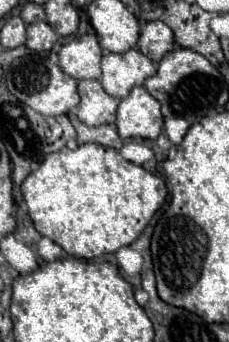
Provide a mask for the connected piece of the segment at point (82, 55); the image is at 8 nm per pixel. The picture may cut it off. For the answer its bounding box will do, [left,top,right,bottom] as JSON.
[58,34,102,80]

